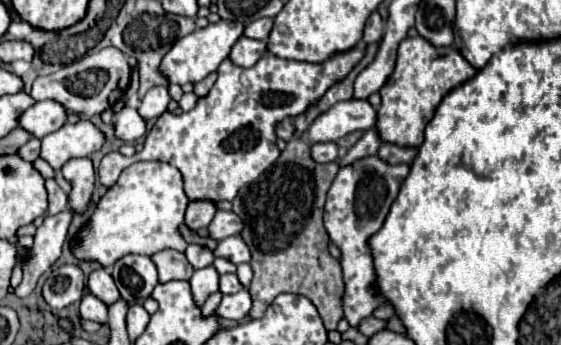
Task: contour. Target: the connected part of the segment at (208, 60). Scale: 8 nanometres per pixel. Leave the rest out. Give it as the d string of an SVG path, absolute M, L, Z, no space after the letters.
M220 20L218 24L208 24L206 28L198 28L192 34L180 38L162 58L160 62L160 74L164 74L164 78L168 78L168 82L172 84L186 84L186 82L200 82L202 78L206 78L210 72L218 70L220 62L228 58L234 42L242 36L244 32L244 24L240 22L232 22L232 20Z

